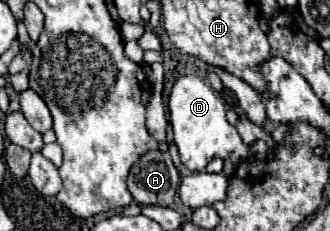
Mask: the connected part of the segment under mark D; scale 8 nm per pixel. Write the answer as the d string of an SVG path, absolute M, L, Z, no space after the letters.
M180 76L172 92L168 96L168 112L170 112L170 124L174 130L174 144L178 146L180 160L190 172L204 172L206 164L212 158L230 160L234 166L244 162L246 156L246 144L242 142L238 130L228 124L226 120L226 102L220 94L212 90L202 78L198 76Z

